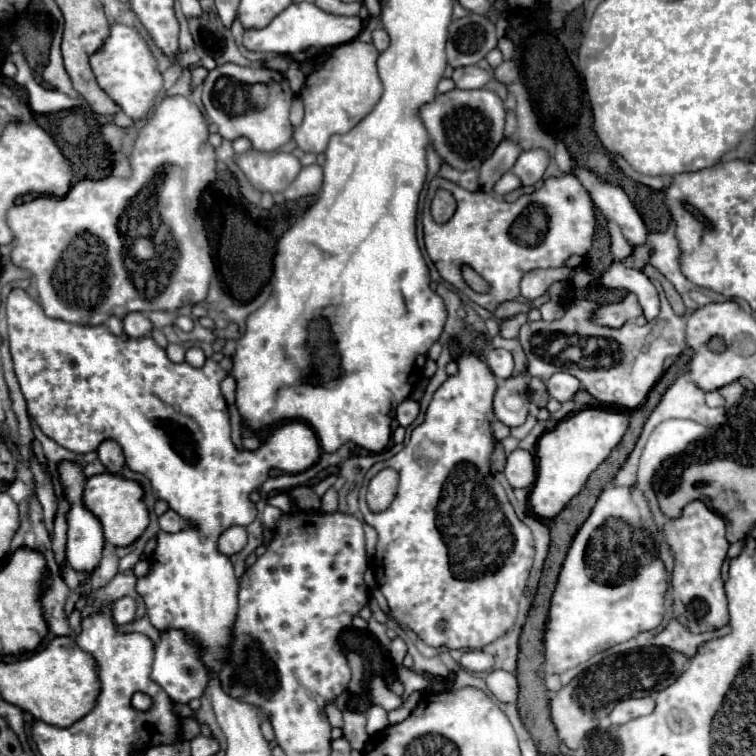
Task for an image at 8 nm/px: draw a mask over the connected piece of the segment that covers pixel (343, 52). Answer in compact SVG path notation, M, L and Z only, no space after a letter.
M350 40L336 46L332 54L306 78L306 84L300 92L304 102L304 120L294 130L294 140L304 152L324 152L332 134L342 134L354 128L382 96L382 82L378 80L376 70L378 50L374 44Z

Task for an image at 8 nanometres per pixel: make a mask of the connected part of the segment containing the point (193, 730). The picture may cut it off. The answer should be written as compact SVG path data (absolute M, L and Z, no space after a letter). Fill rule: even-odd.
M182 720L182 736L186 738L186 740L190 740L190 738L194 738L194 736L198 736L200 734L200 726L198 726L198 722L196 720Z

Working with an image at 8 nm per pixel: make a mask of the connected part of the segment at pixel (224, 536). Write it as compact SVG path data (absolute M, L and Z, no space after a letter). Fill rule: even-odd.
M230 526L228 530L224 530L218 538L218 550L224 556L232 556L236 552L240 552L246 546L246 528L242 526Z

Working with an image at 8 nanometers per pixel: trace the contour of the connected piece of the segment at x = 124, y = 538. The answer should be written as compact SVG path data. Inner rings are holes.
M102 472L86 480L84 484L84 504L102 522L106 542L114 546L130 546L148 526L148 510L142 500L144 490L138 482L126 480L120 474Z

